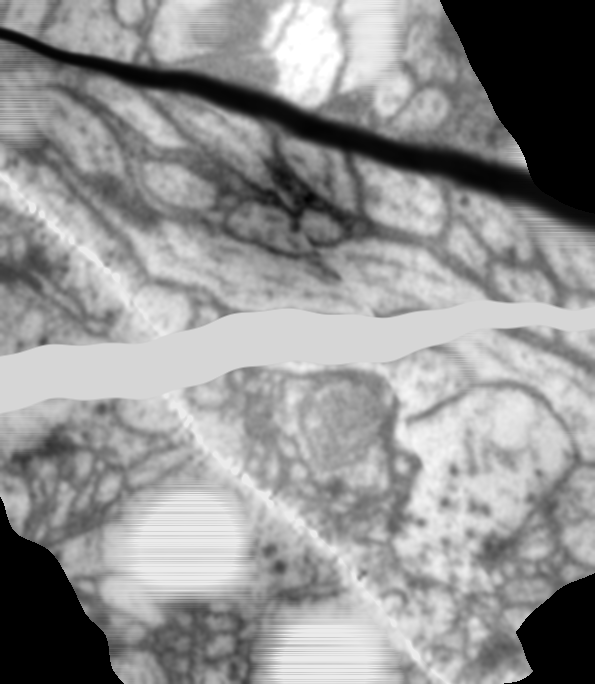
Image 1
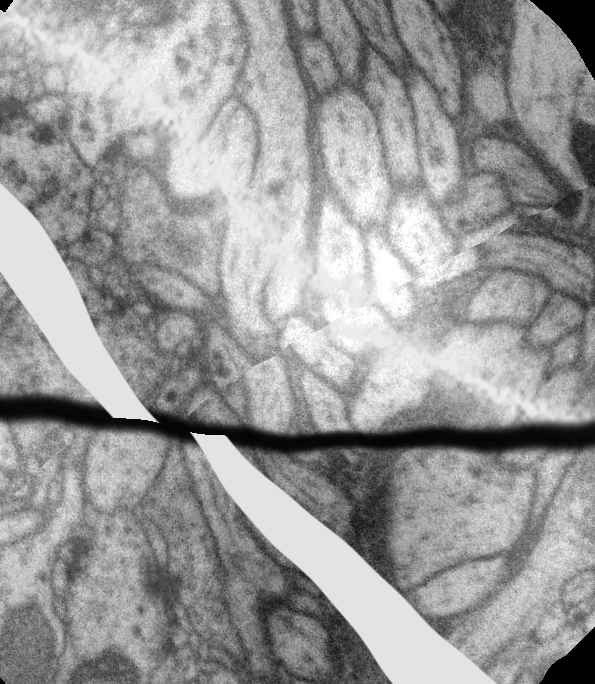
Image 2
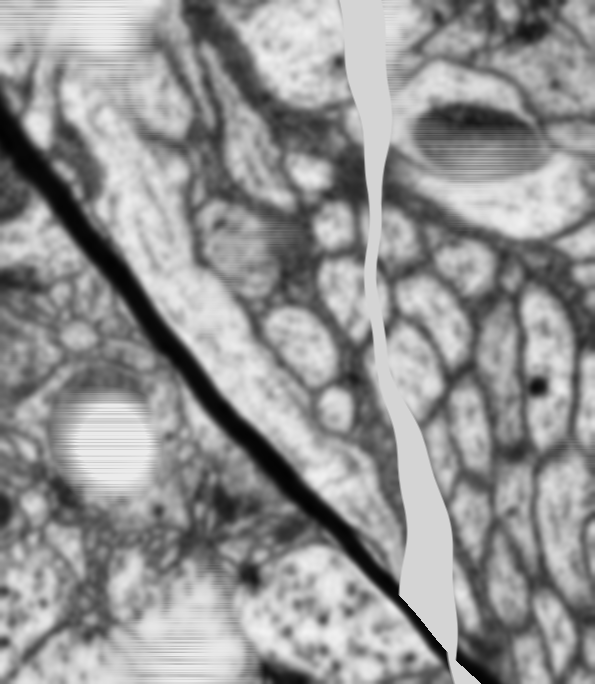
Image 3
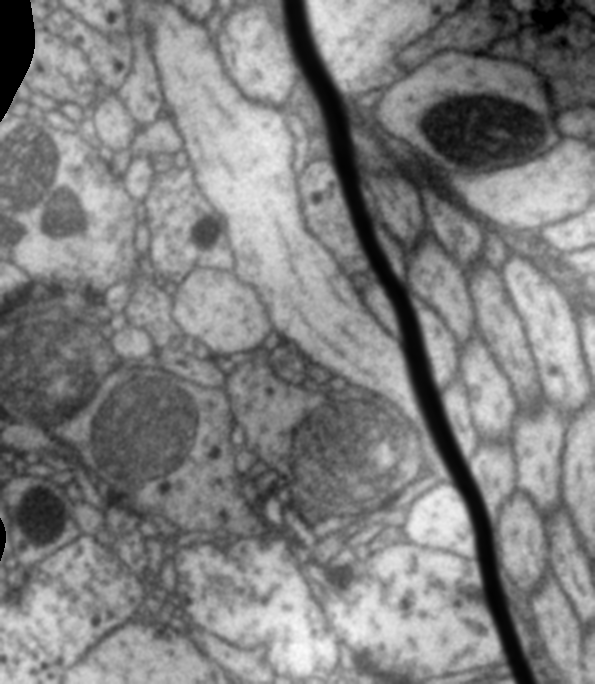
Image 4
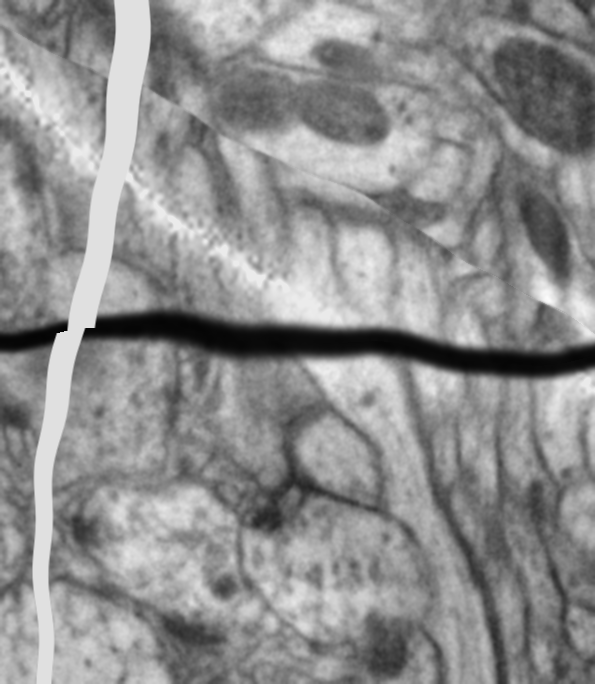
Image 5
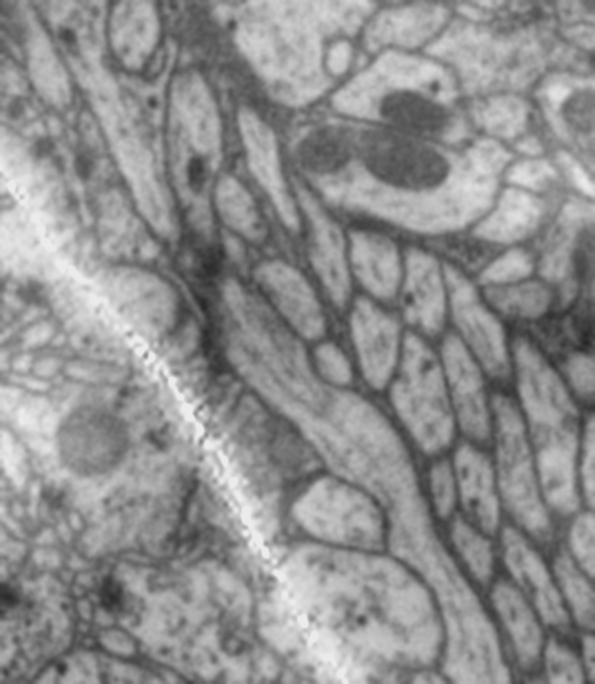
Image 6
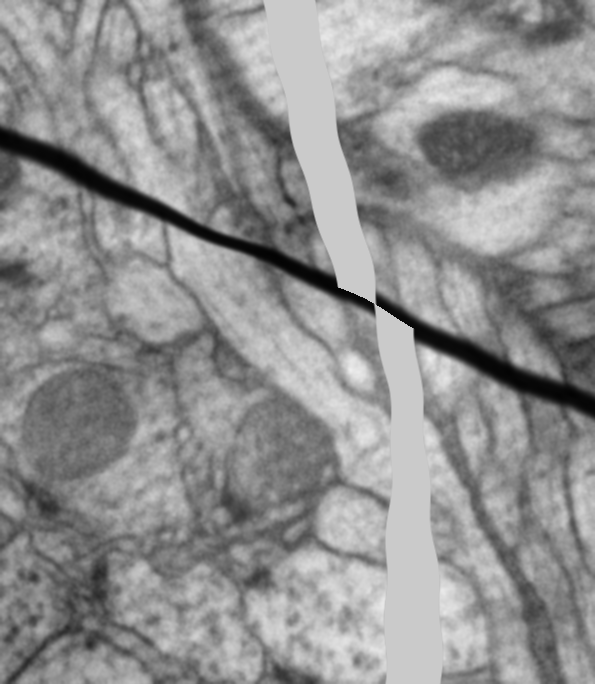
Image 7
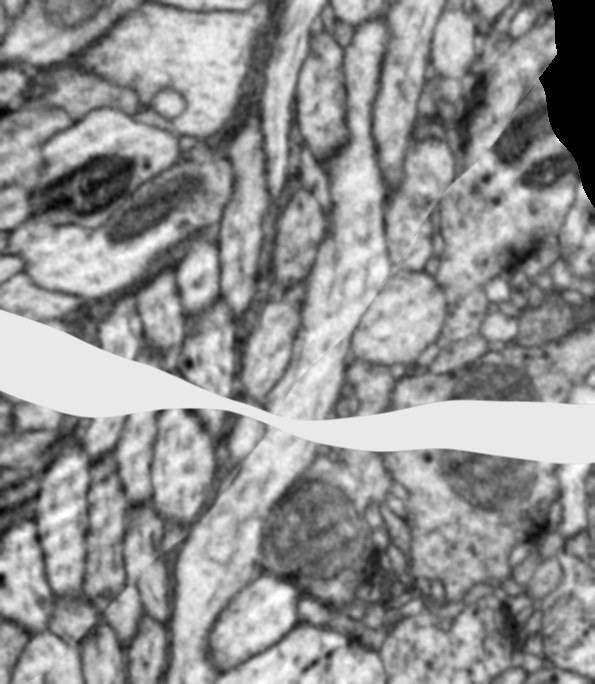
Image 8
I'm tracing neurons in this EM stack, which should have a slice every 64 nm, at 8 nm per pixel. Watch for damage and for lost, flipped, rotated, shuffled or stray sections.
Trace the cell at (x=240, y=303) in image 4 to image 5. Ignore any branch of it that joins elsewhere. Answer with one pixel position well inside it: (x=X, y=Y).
(x=113, y=302)

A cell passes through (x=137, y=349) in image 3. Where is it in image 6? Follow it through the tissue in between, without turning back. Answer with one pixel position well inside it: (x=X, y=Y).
(x=78, y=370)

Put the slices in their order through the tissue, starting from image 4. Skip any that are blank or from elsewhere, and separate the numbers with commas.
4, 3, 7, 8, 1, 6, 5, 2

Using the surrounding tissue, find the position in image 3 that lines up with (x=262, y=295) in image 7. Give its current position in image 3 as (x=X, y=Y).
(x=225, y=328)

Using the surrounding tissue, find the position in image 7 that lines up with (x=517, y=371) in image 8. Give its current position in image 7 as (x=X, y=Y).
(x=40, y=391)

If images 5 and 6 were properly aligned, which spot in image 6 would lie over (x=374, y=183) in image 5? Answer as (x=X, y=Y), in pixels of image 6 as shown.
(x=428, y=225)

